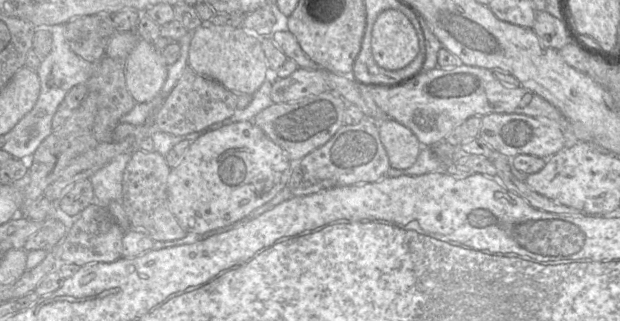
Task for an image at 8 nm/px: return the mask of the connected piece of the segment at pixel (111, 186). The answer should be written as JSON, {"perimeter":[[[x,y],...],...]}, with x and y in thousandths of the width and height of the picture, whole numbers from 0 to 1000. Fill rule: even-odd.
{"perimeter":[[[213,480],[190,483],[145,555],[152,592],[152,636],[173,648],[179,626],[195,629],[198,542]]]}

